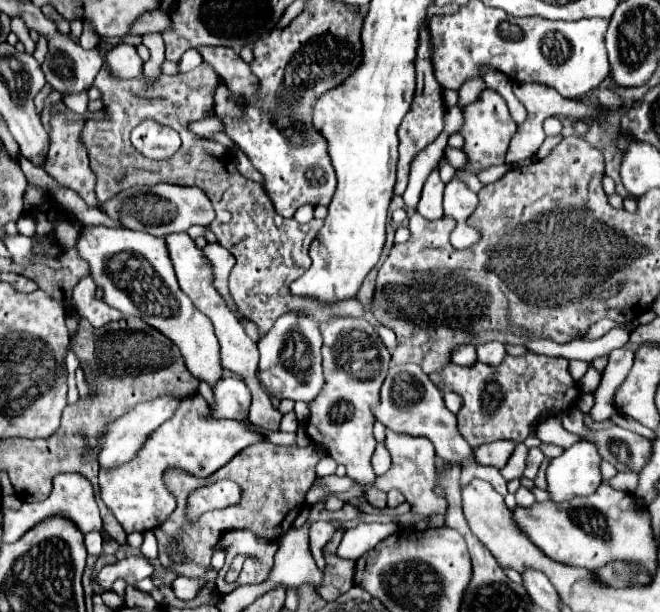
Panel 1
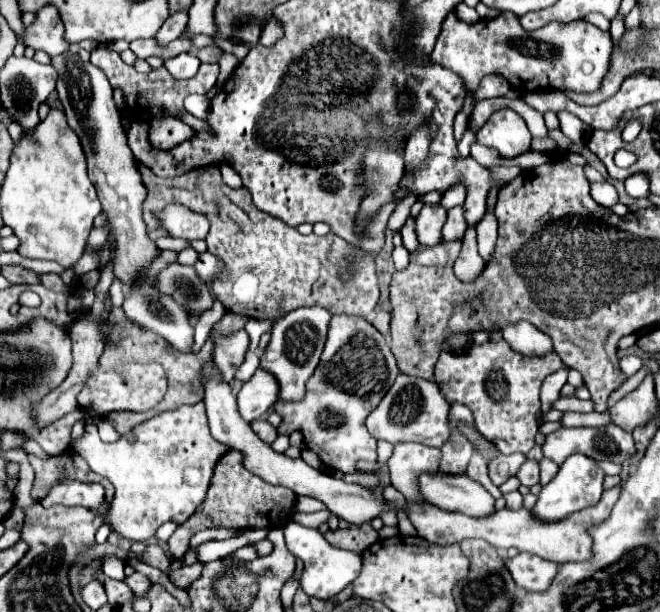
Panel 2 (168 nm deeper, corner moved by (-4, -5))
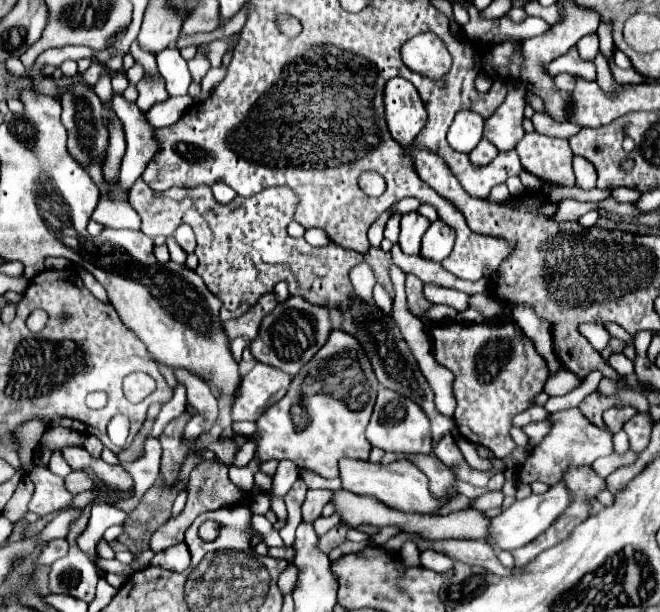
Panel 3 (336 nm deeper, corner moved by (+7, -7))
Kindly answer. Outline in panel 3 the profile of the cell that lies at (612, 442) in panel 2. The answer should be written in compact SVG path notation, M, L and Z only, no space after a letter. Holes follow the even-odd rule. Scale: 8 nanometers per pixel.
M579 408L555 412L549 416L549 420L553 422L553 430L541 440L541 444L537 444L533 448L533 452L529 454L529 458L517 472L521 482L531 484L533 480L541 480L547 486L553 486L561 480L561 476L569 468L589 466L589 464L593 464L593 460L613 454L613 434L595 426L591 420L587 420Z

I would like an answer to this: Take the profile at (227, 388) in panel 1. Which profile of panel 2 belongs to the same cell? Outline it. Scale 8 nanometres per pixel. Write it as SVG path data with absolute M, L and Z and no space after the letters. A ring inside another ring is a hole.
M258 368L256 374L244 382L244 386L238 392L238 410L246 422L254 422L262 418L268 408L278 400L280 386L274 378L274 374L268 374L266 370Z

